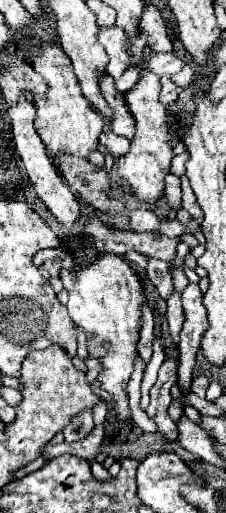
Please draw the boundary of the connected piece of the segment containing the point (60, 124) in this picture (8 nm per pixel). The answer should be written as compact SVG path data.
M44 46L38 52L32 52L32 66L34 70L48 82L50 92L46 98L36 96L36 130L48 150L50 156L78 156L88 160L88 154L98 150L98 138L104 130L102 116L90 106L90 102L82 96L78 80L74 78L74 70L70 58L62 52L60 46Z

